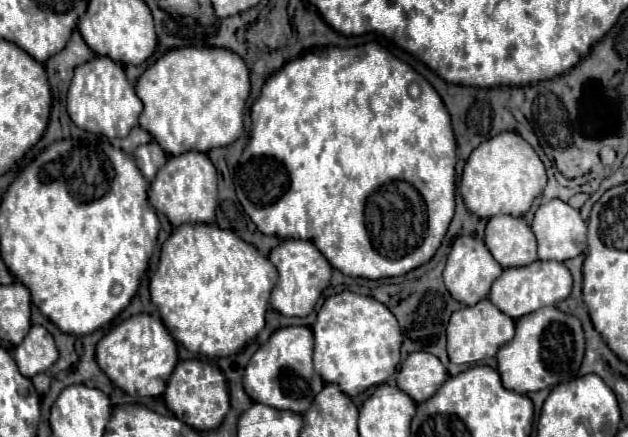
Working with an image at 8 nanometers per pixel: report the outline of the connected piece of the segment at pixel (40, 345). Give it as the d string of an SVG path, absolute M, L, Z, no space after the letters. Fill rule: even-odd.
M34 324L22 344L16 348L16 364L26 378L32 378L38 372L44 372L58 360L58 348L54 344L52 334L44 328Z

